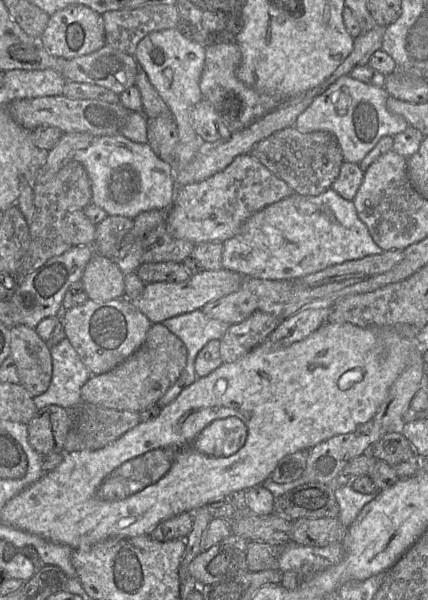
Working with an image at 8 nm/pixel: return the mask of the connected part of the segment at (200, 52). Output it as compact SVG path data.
M178 28L149 33L138 43L135 51L135 59L171 110L177 126L179 139L174 150L174 160L170 164L175 176L191 162L201 143L191 125L190 113L203 98L200 79L205 65L205 53L204 45L187 38Z

